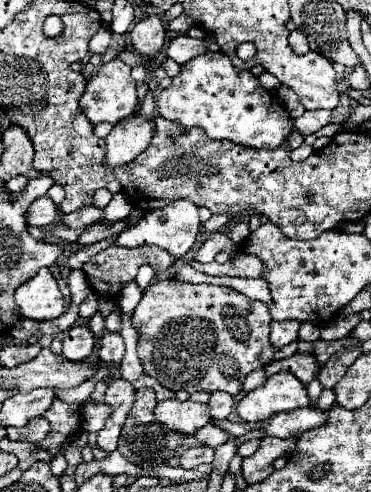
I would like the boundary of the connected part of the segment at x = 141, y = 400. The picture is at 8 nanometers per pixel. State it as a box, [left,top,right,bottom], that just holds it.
[118,389,186,467]

